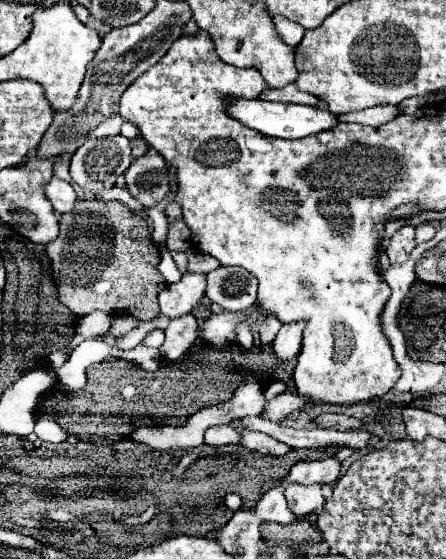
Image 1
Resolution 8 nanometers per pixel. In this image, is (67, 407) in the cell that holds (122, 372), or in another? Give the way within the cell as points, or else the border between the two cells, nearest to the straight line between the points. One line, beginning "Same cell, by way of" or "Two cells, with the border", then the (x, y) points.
Same cell, by way of (119, 372), (108, 403)

